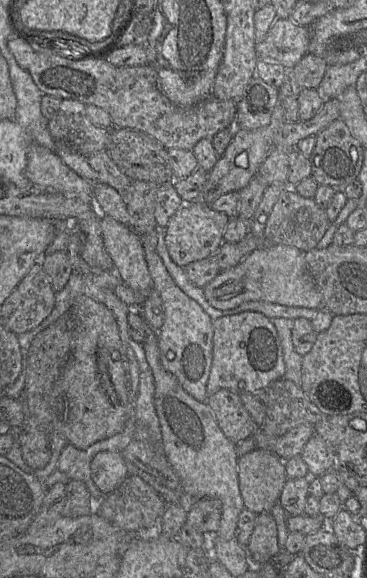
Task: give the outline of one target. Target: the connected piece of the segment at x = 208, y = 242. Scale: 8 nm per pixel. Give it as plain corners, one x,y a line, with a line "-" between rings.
204,203
183,204
164,230
165,245
171,260
185,268
192,262
215,255
224,242
223,235
229,220
225,213
214,211

